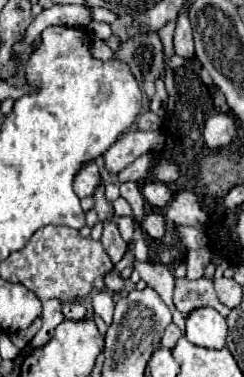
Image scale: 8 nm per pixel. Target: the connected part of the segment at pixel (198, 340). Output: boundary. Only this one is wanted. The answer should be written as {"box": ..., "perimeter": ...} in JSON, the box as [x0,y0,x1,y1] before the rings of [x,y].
{"box":[186,307,226,349],"perimeter":[[[200,307],[186,315],[186,339],[192,345],[222,349],[226,345],[226,319],[212,307]]]}

